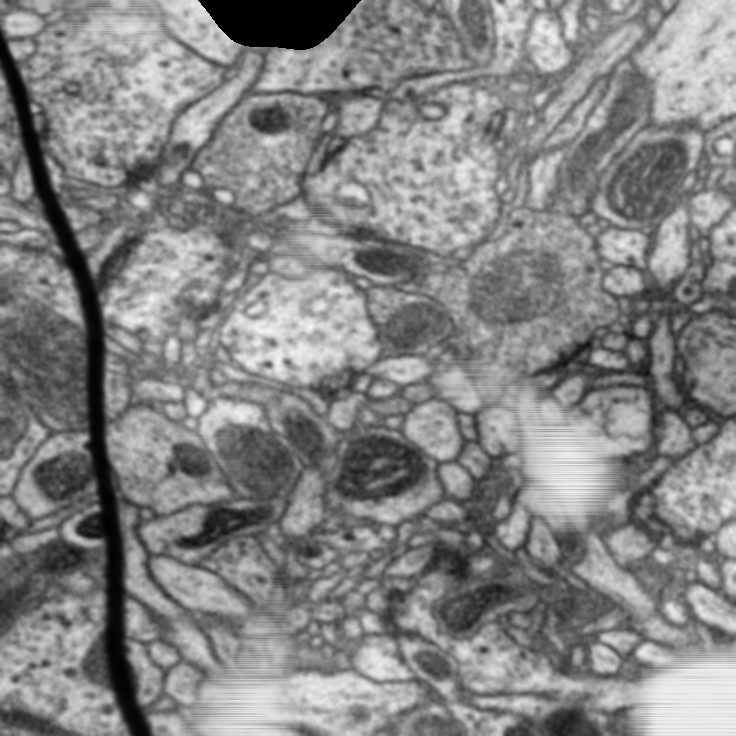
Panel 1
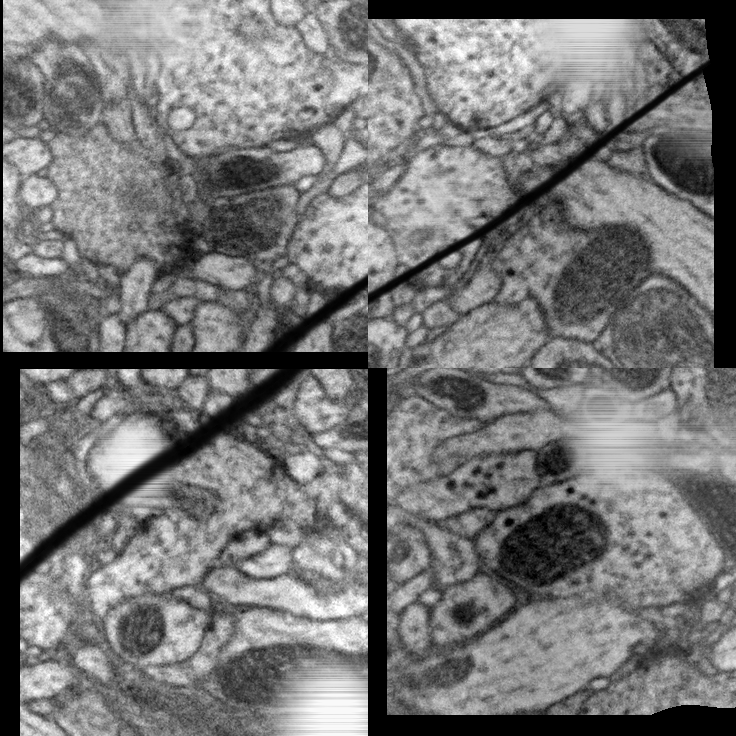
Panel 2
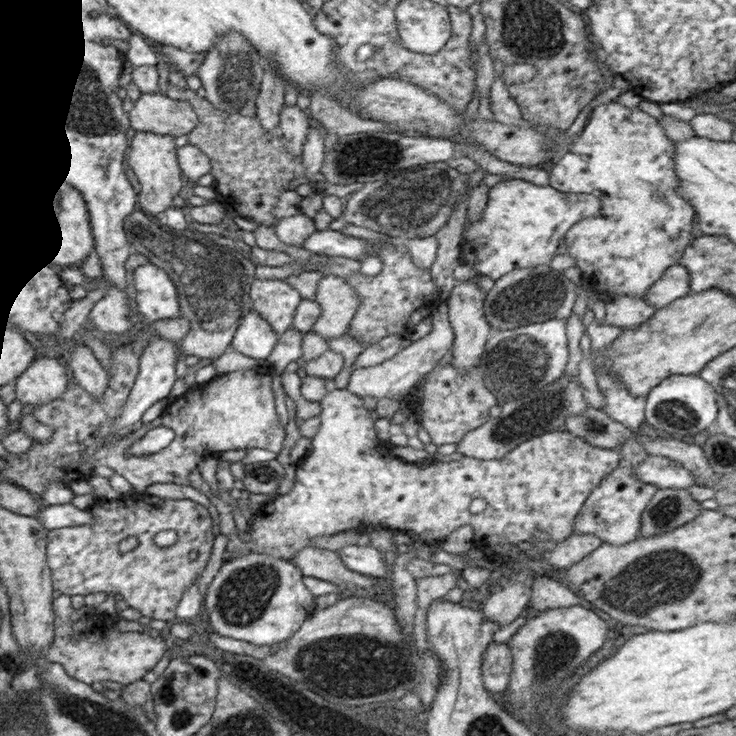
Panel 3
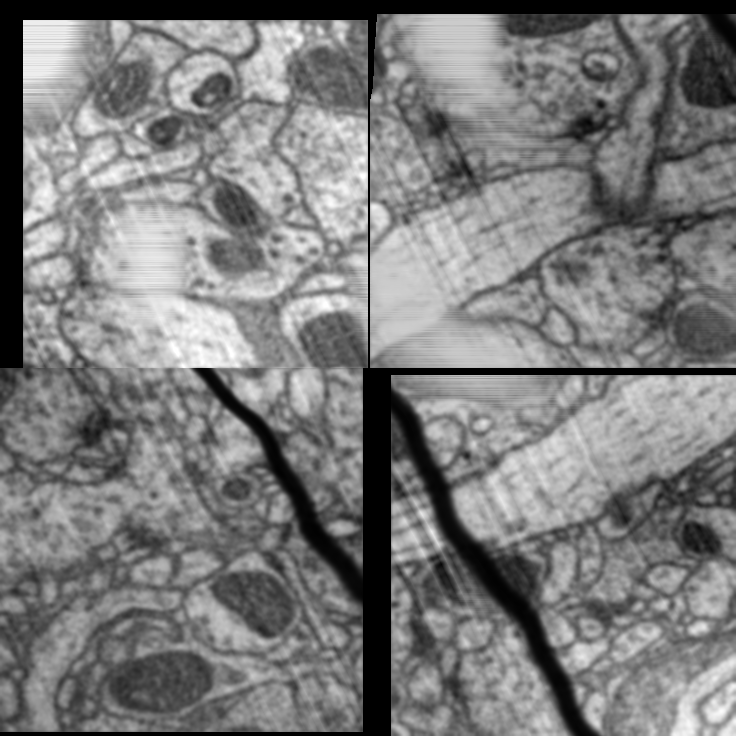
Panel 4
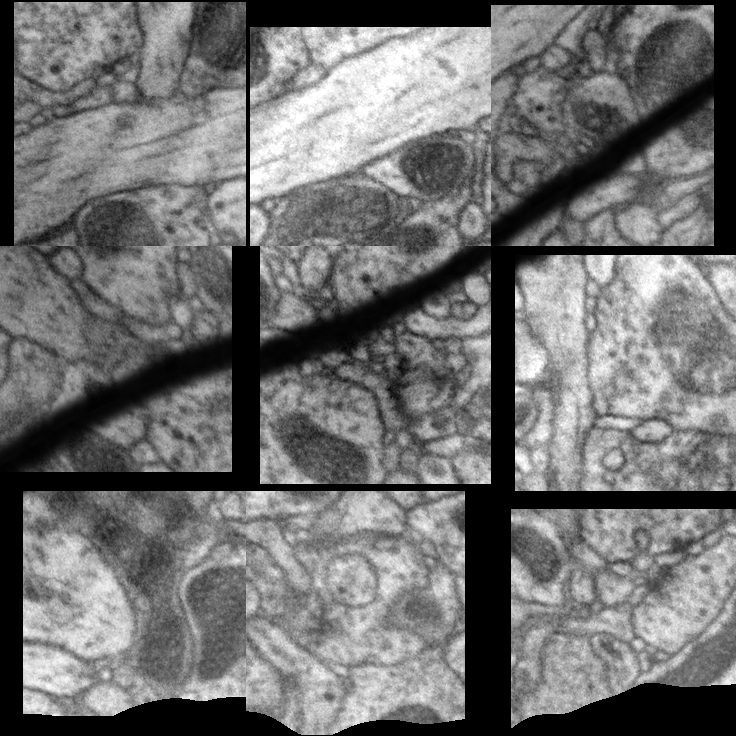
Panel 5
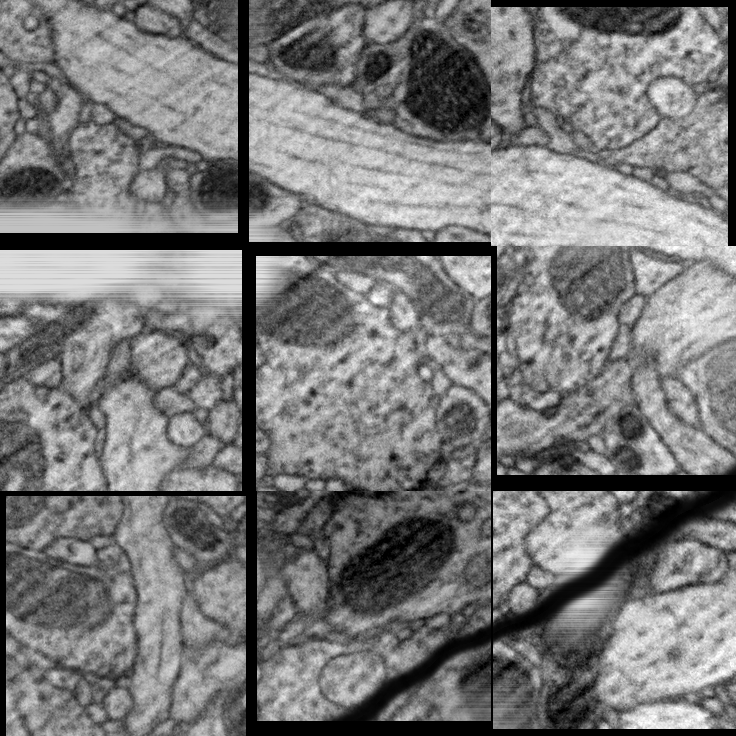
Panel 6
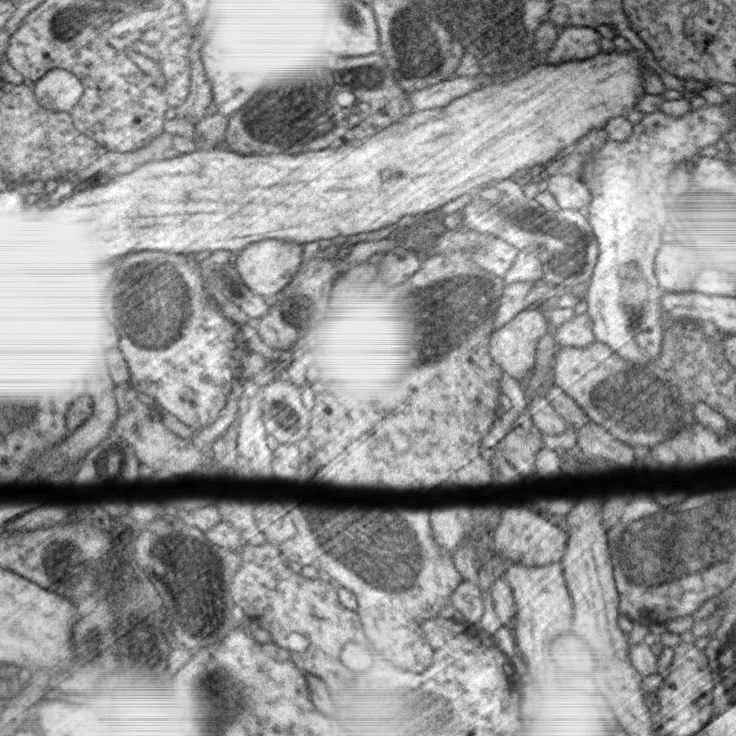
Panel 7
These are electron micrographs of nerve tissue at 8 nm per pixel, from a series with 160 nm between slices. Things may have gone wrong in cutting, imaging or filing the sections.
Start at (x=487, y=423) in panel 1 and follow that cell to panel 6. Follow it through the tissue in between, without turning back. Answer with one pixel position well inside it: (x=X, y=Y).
(x=158, y=359)

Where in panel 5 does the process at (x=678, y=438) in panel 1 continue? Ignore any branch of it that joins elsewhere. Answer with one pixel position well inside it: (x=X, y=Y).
(x=637, y=223)

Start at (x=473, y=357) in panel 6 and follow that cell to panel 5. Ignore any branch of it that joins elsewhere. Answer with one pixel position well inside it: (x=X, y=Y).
(x=293, y=314)

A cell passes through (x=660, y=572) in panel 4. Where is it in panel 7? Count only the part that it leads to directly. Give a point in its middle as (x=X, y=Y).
(x=569, y=189)

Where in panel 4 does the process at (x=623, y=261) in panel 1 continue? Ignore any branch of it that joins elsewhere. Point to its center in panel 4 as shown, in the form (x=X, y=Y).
(x=709, y=532)

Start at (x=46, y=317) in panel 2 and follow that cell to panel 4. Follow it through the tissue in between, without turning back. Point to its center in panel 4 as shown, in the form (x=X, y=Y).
(x=714, y=709)

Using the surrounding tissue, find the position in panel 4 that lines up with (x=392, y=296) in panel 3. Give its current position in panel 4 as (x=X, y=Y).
(x=512, y=688)

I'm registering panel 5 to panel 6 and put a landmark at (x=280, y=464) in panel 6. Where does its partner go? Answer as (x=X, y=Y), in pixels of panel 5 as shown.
(x=416, y=320)

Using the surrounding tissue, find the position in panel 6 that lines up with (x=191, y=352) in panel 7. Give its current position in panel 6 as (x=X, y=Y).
(x=559, y=328)

